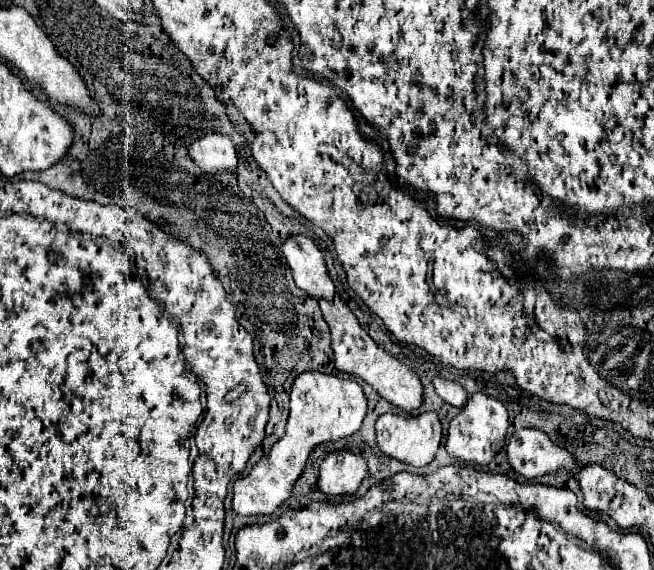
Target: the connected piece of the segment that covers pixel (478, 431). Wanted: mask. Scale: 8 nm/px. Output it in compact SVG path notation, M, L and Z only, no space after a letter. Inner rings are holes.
M477 391L469 397L469 401L461 409L461 413L451 419L445 449L451 457L455 457L459 461L487 465L503 449L507 427L509 427L509 415L507 415L505 405L499 399Z

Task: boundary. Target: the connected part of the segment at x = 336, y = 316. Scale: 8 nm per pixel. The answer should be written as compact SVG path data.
M335 295L333 301L319 301L319 307L323 311L323 317L331 329L331 345L335 351L335 365L339 371L351 373L351 375L359 375L361 379L365 379L383 399L387 399L389 403L401 407L403 411L415 411L421 407L423 403L423 385L421 379L417 375L415 369L411 369L409 365L405 365L403 361L391 357L385 349L381 349L359 325L357 317L351 313L351 309L341 301L339 295Z

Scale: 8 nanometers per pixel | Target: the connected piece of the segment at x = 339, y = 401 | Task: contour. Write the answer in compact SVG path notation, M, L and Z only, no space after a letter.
M305 371L295 377L291 387L289 419L285 435L263 455L245 479L233 485L233 511L237 515L273 515L293 491L295 481L301 477L311 451L329 441L349 437L361 429L367 413L367 397L361 385L353 379L339 379L321 371Z

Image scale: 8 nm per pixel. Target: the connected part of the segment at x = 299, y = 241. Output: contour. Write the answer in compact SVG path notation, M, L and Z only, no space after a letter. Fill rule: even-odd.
M291 235L281 243L281 251L291 267L295 285L315 299L331 299L335 285L327 273L323 251L305 235Z

